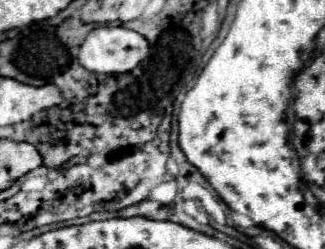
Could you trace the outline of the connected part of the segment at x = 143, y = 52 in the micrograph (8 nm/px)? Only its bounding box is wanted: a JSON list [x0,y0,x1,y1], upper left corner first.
[79,27,149,73]

